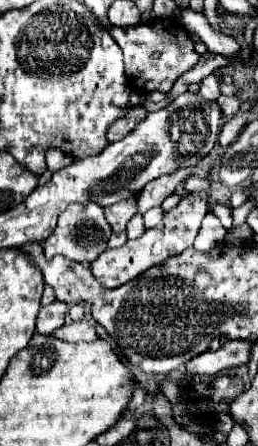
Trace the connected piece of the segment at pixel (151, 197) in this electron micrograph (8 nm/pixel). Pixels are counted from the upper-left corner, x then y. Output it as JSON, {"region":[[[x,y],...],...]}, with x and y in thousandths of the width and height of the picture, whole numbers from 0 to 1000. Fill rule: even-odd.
{"region":[[[733,372],[733,377],[694,377],[678,381],[671,390],[640,390],[593,408],[578,408],[554,426],[554,435],[539,439],[539,480],[562,480],[578,466],[593,462],[616,462],[632,457],[632,448],[686,422],[702,417],[733,390],[756,386],[756,372]]]}

